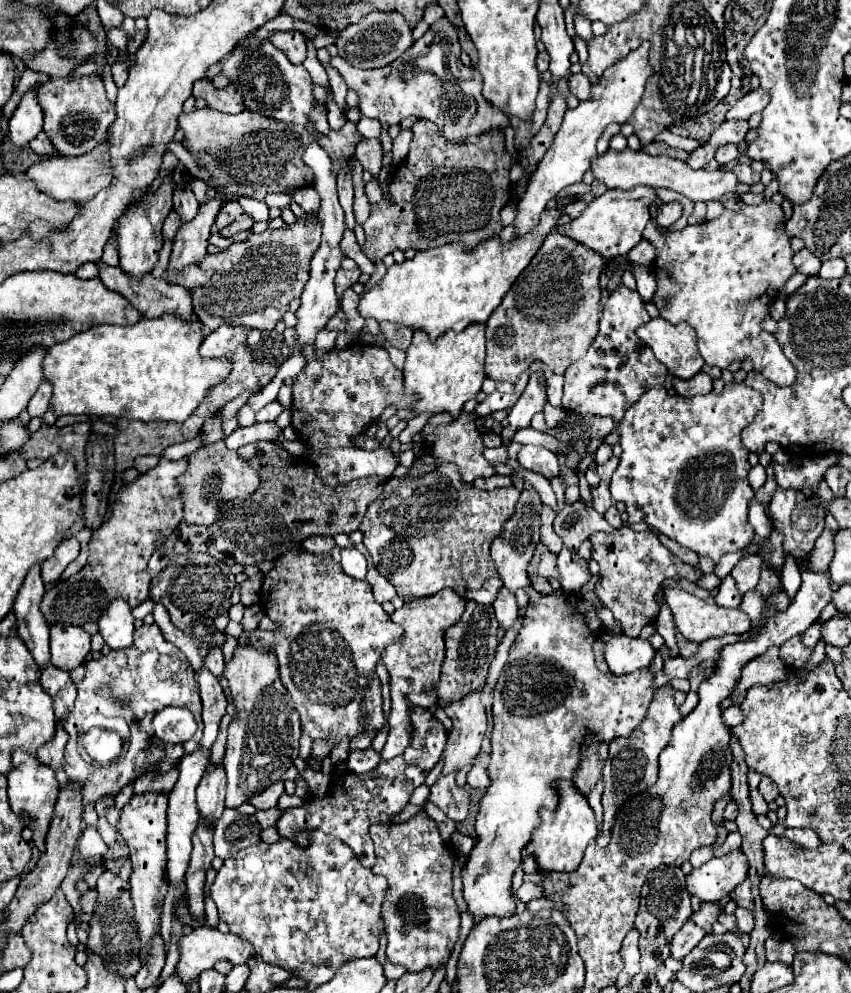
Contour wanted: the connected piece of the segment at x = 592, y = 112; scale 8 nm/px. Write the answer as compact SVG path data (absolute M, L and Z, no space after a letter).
M643 43L635 51L631 51L625 59L611 65L601 75L601 81L593 85L593 97L589 101L579 101L579 105L575 109L565 111L563 123L561 123L549 151L539 161L537 169L535 169L535 173L533 173L529 185L527 185L527 191L525 191L523 199L519 201L517 217L515 217L517 237L529 233L529 229L539 225L543 209L547 207L547 203L551 199L555 199L555 195L561 189L565 189L567 185L579 183L583 179L585 171L591 167L591 159L597 155L595 143L601 137L603 129L609 123L623 125L633 115L635 107L641 103L645 83L653 73L653 67L649 65L649 49L651 49L651 45Z

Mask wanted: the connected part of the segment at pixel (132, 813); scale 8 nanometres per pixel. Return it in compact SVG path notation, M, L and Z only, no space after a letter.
M141 793L133 795L131 801L121 809L121 817L117 821L117 831L125 839L129 847L129 859L133 863L131 873L131 897L135 905L135 921L139 925L141 935L141 961L147 961L147 945L151 937L159 931L161 919L161 903L167 893L167 883L163 881L163 871L167 865L167 849L165 849L165 829L167 829L167 801L165 793Z

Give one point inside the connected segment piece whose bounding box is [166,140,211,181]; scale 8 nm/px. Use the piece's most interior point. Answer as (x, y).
(182, 154)

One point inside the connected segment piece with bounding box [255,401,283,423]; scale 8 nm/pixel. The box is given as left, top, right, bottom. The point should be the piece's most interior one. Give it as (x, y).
(273, 410)

